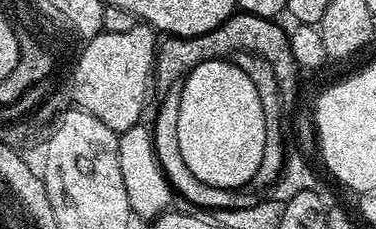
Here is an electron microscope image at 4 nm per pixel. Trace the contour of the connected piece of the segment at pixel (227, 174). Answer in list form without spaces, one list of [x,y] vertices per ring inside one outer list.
[[[206,58],[203,64],[185,76],[179,93],[179,153],[183,155],[184,163],[191,168],[192,175],[197,176],[203,184],[215,185],[221,189],[236,191],[248,187],[245,185],[251,180],[253,182],[260,172],[265,136],[263,104],[251,76],[247,76],[247,72],[243,72],[236,61]]]

